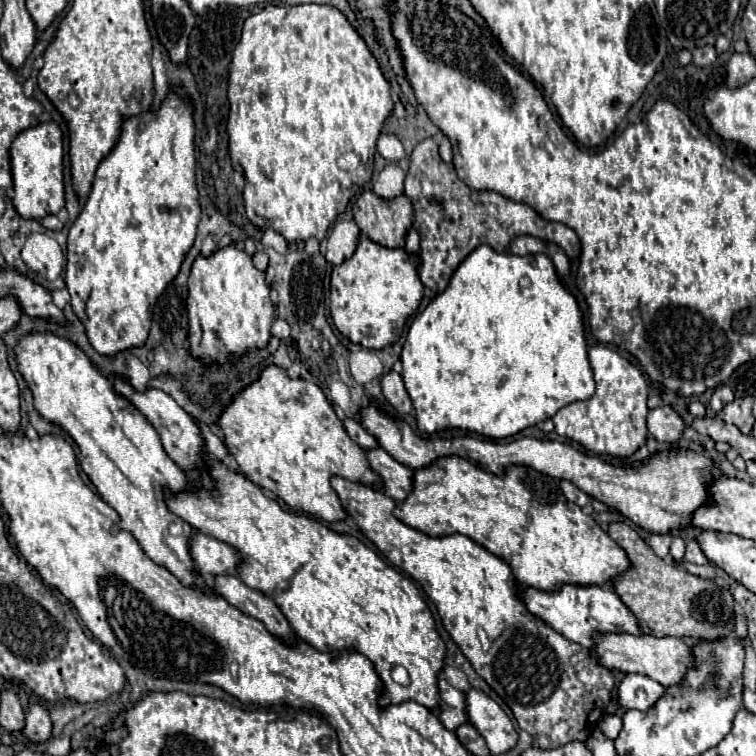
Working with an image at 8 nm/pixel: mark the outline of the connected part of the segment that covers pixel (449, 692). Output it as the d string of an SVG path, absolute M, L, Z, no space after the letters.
M440 678L438 686L440 686L440 708L442 708L442 714L438 714L438 716L440 716L442 724L454 732L458 726L462 726L462 722L468 722L466 696L464 696L464 692L450 686L444 678Z

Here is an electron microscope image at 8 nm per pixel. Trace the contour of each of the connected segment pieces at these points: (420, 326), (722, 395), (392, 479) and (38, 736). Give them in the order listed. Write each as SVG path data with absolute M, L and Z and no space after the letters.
M482 244L478 246L454 272L448 288L434 298L424 312L420 312L408 330L408 338L402 348L402 378L406 384L406 390L412 398L414 412L416 412L416 422L418 430L424 434L434 434L438 430L446 428L460 428L460 430L470 430L476 434L482 434L486 438L508 438L514 436L516 432L536 426L538 422L544 422L552 418L560 408L576 402L576 400L588 400L594 394L594 376L592 368L588 364L588 354L586 354L586 340L584 340L584 324L582 324L582 314L578 308L576 298L564 290L562 282L556 276L554 264L546 254L528 254L528 256L514 256L510 252L496 252L490 246Z
M725 384L719 385L714 389L711 397L711 409L714 412L718 412L718 410L721 410L727 403L732 402L734 399L734 392L729 386Z
M374 448L374 450L368 450L366 452L368 456L368 462L372 466L372 470L376 470L382 478L382 486L380 490L384 494L388 494L390 498L394 498L396 502L404 502L408 496L410 496L410 490L412 490L412 478L414 478L414 472L396 462L386 450L382 448Z
M30 704L26 710L26 724L22 734L32 742L46 742L52 732L52 720L40 704Z

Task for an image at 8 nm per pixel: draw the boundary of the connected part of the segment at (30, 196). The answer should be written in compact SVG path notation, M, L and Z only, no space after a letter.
M44 122L22 130L10 148L10 166L14 178L14 208L22 218L40 220L48 214L58 214L64 206L64 176L62 176L62 130L54 122Z

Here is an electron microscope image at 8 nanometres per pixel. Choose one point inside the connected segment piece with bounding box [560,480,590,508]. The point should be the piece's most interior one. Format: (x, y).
(574, 494)

